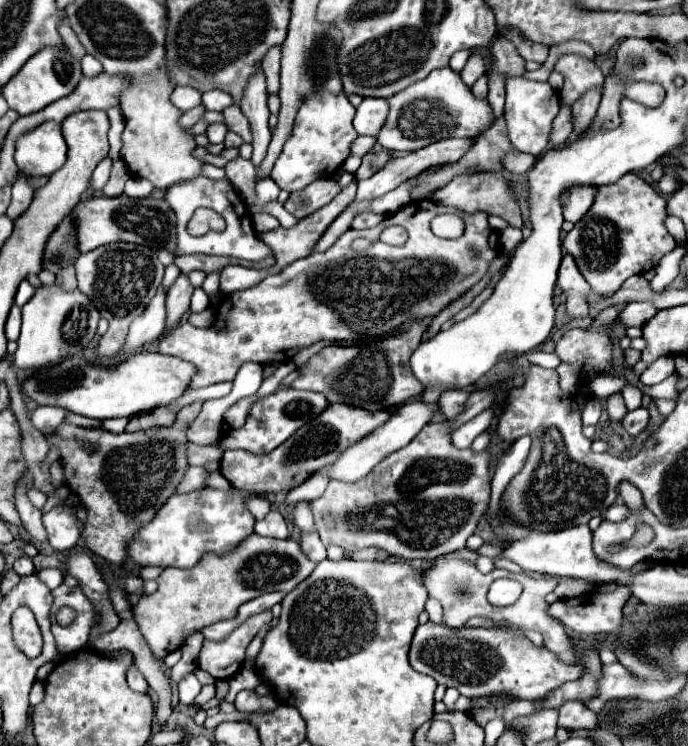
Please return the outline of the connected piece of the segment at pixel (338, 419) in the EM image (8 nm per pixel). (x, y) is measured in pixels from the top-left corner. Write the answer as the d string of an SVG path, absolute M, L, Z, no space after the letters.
M329 404L313 422L307 422L293 438L289 438L285 444L281 444L273 454L251 454L245 450L227 450L221 458L219 472L231 482L235 488L247 488L255 494L269 494L269 492L289 492L295 486L303 484L311 474L315 474L319 468L335 462L341 452L345 452L355 442L369 436L373 430L377 430L381 424L389 420L389 410L363 410L347 404Z

